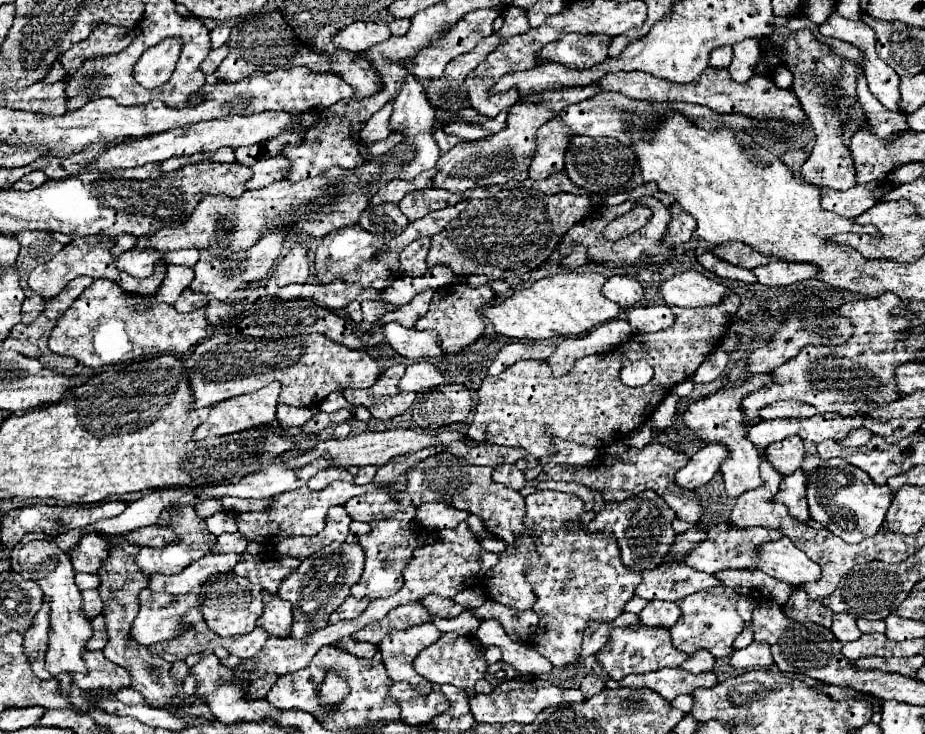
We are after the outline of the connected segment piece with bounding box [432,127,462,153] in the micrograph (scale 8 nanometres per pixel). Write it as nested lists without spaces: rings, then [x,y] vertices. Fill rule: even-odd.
[[[434,127],[432,137],[436,139],[436,143],[438,143],[438,147],[440,147],[442,153],[446,153],[448,149],[452,149],[456,143],[462,141],[462,139],[456,137],[456,135],[448,135],[448,133],[444,133],[444,129],[440,129],[440,127]]]

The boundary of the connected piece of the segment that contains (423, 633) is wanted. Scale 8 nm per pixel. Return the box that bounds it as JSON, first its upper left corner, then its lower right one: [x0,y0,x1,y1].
[378,623,440,695]

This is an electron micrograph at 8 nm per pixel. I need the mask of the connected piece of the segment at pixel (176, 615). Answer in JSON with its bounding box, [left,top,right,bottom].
[130,591,198,645]

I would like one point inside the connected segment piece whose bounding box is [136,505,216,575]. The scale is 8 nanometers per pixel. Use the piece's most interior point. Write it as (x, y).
(194, 540)

